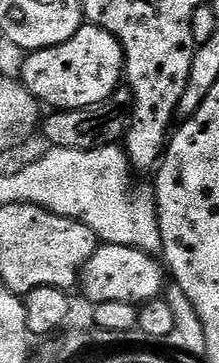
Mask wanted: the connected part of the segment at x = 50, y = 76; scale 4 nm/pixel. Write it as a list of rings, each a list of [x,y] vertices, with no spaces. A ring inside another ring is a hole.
[[[85,22],[67,42],[63,42],[59,46],[41,48],[38,52],[28,53],[23,62],[23,70],[19,79],[25,85],[25,89],[46,109],[66,112],[112,101],[114,99],[113,91],[119,86],[122,87],[124,75],[125,55],[119,42],[107,30]]]

